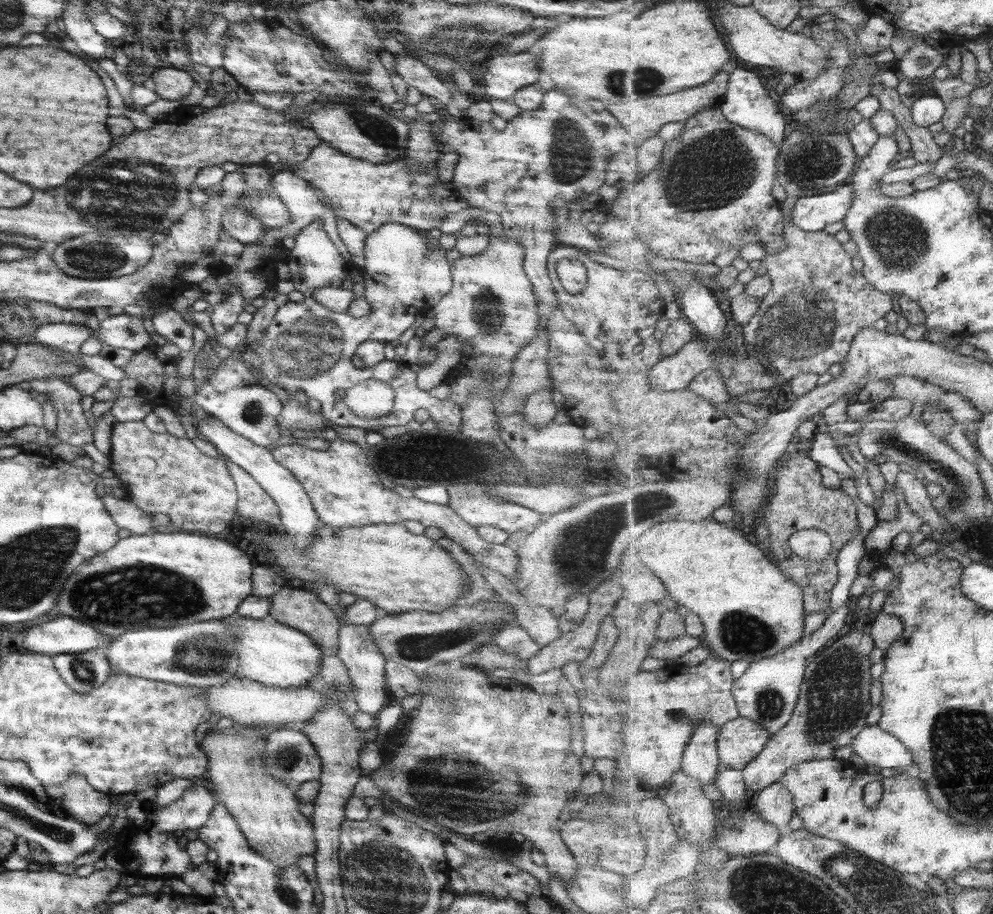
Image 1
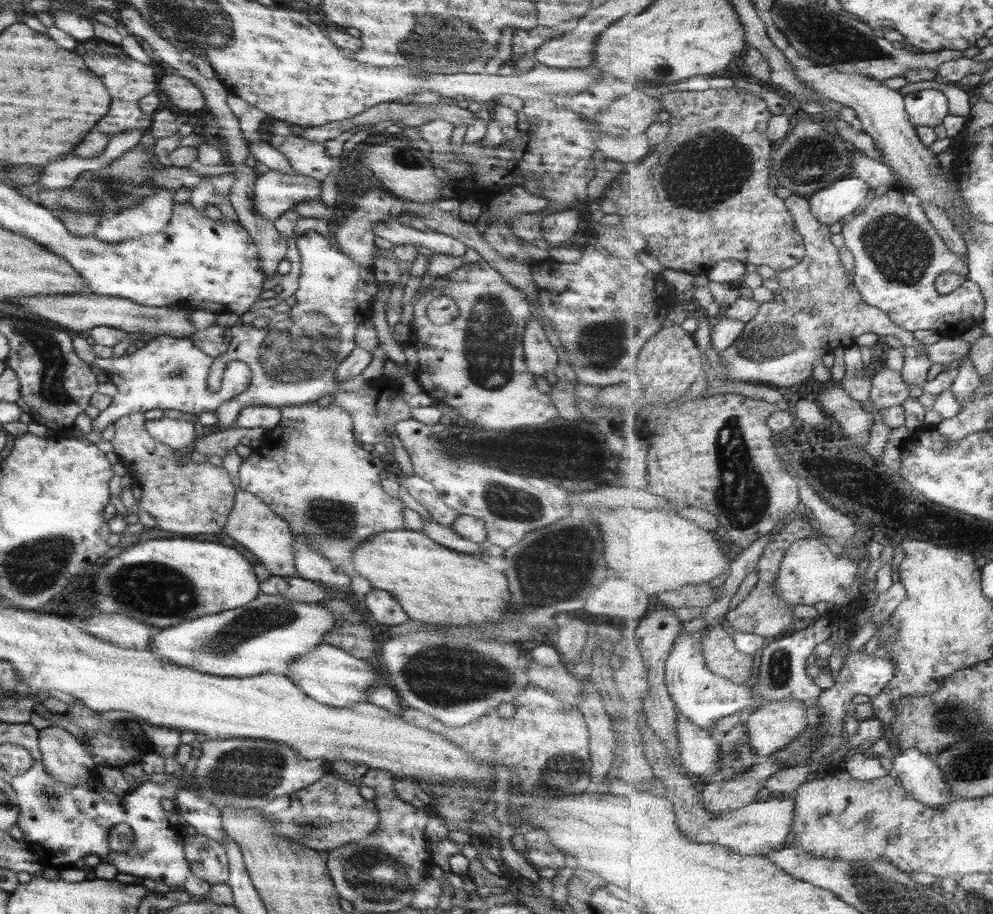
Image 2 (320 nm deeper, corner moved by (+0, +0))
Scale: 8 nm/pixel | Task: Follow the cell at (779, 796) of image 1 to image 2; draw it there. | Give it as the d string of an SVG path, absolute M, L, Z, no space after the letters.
M807 764L778 770L773 776L770 776L766 784L770 796L781 798L781 800L794 798L798 794L799 787L807 782L807 776L809 776L811 768Z

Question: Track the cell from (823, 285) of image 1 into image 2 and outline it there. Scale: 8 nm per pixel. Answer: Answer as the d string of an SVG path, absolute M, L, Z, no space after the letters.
M792 194L786 198L785 204L787 210L791 212L791 216L794 218L799 233L804 238L806 256L793 269L776 272L783 303L776 303L773 299L762 303L758 315L747 323L741 337L720 354L720 360L726 364L728 374L730 374L732 380L737 382L762 383L775 388L780 386L795 386L795 384L800 384L803 381L807 382L813 376L813 364L815 364L815 360L821 360L825 354L833 352L835 348L847 348L847 346L856 345L857 338L867 333L874 333L880 338L884 338L885 336L895 337L904 347L907 345L923 347L935 364L940 363L948 366L952 362L968 356L972 344L969 344L967 340L963 340L962 336L942 337L935 344L922 345L921 342L917 342L917 338L911 332L895 324L894 320L883 309L867 304L864 296L855 286L852 273L847 274L847 270L841 264L839 248L831 243L829 226L822 224L822 222L819 222L813 216L810 200L803 195Z

